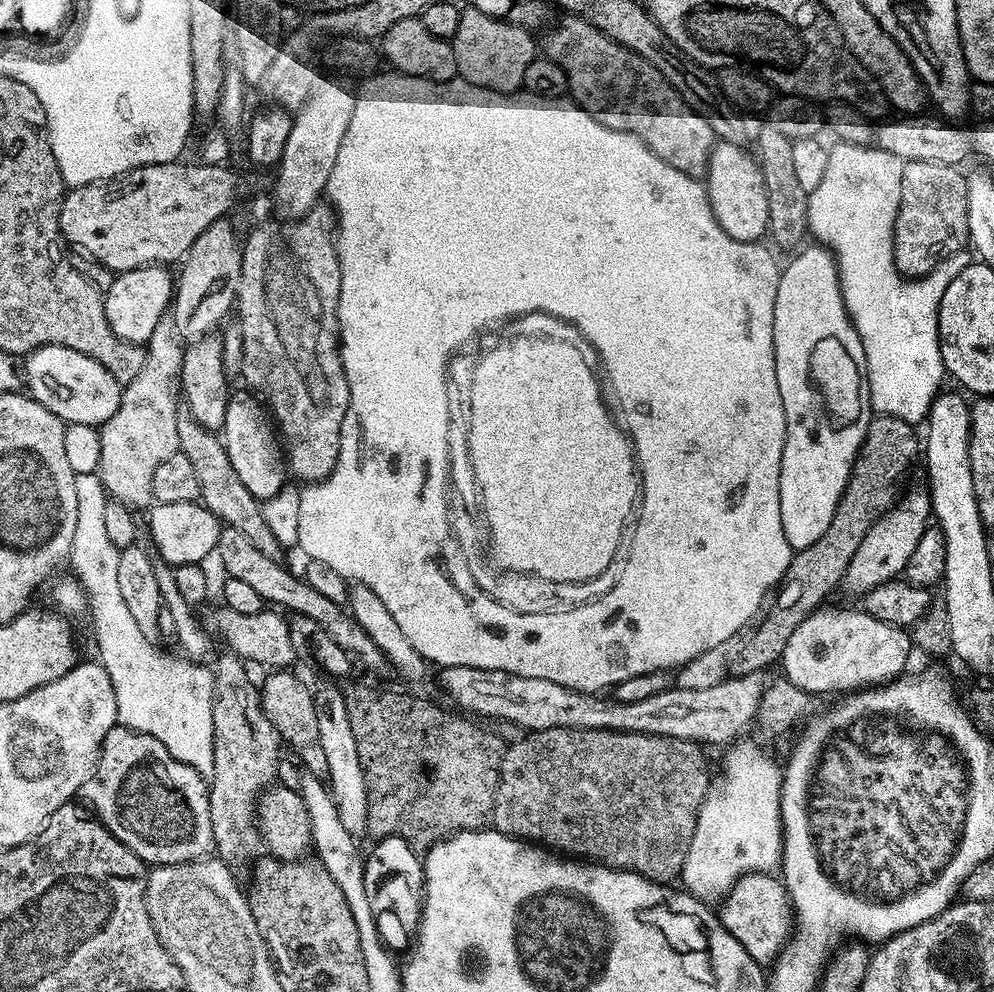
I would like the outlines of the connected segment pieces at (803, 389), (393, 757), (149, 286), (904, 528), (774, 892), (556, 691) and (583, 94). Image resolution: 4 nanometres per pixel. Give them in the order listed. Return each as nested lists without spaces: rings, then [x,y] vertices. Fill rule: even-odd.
[[[815,242],[809,245],[809,248],[801,247],[795,253],[797,256],[785,268],[783,265],[779,273],[774,294],[772,327],[774,366],[784,411],[784,445],[780,463],[782,530],[786,534],[786,542],[790,542],[794,550],[810,546],[810,542],[818,542],[826,526],[830,526],[830,518],[834,518],[834,510],[852,473],[856,452],[864,441],[866,427],[865,421],[860,421],[864,408],[866,412],[864,351],[858,330],[844,308],[836,257],[829,249]]]
[[[352,684],[343,694],[366,782],[367,835],[397,836],[414,849],[424,850],[456,832],[474,832],[489,823],[502,743],[490,729],[483,728],[488,726],[460,714],[454,716],[408,692],[383,692],[368,684]]]
[[[147,264],[144,268],[134,268],[129,272],[119,273],[113,279],[108,290],[104,292],[104,309],[110,330],[114,334],[118,334],[118,338],[122,338],[131,344],[147,345],[156,327],[165,319],[173,301],[174,276],[168,271],[167,267],[159,264]]]
[[[923,487],[916,488],[899,497],[886,512],[884,512],[866,530],[866,538],[862,538],[862,546],[854,550],[854,558],[850,558],[850,566],[846,566],[846,574],[842,581],[843,591],[863,594],[869,592],[887,580],[895,580],[901,575],[910,562],[910,554],[918,547],[918,538],[930,526],[932,515],[932,498]]]
[[[748,872],[740,877],[719,901],[718,915],[725,930],[734,934],[734,938],[742,942],[746,954],[762,966],[775,961],[794,932],[792,903],[788,901],[784,885],[775,875],[766,872]]]
[[[474,666],[441,667],[440,688],[457,704],[459,711],[476,718],[505,720],[528,732],[551,728],[602,728],[623,732],[650,732],[655,736],[673,736],[697,745],[724,744],[737,739],[740,728],[757,716],[766,687],[763,671],[749,676],[724,678],[721,684],[709,688],[675,686],[652,697],[636,702],[618,702],[591,692],[576,692],[573,688],[546,682],[546,678],[526,678],[506,670],[482,670]],[[473,712],[473,713],[470,713]],[[480,716],[485,716],[480,717]],[[736,736],[736,737],[735,737]]]
[[[561,15],[561,20],[542,36],[542,52],[547,59],[562,66],[568,83],[567,95],[602,126],[629,132],[662,162],[687,174],[705,171],[708,151],[714,137],[710,122],[702,118],[666,82],[666,78],[646,58],[614,42],[581,16]]]

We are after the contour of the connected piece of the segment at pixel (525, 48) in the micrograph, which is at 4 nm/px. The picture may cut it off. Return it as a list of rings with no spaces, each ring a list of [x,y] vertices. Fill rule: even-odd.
[[[471,6],[465,7],[458,18],[458,28],[450,41],[456,59],[459,79],[488,88],[491,92],[512,94],[523,85],[526,66],[538,56],[538,40],[527,27],[511,24],[498,16],[483,13]]]

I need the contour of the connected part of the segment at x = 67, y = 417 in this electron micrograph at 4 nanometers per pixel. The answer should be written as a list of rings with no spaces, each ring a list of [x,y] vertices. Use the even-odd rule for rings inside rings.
[[[51,344],[27,353],[24,362],[24,368],[22,364],[22,378],[24,386],[25,384],[27,386],[25,389],[29,396],[67,425],[88,425],[99,428],[118,410],[123,387],[101,363],[95,362],[88,355],[84,355],[78,350],[71,350],[70,347]]]

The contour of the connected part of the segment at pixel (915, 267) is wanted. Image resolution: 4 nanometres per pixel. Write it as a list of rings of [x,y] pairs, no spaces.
[[[905,160],[903,165],[900,209],[892,231],[892,249],[896,269],[901,272],[901,275],[919,278],[932,271],[940,260],[961,251],[969,243],[968,211],[966,210],[968,185],[966,176],[963,176],[958,169],[951,168],[944,160]]]

